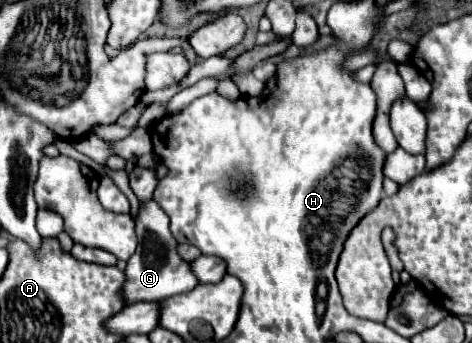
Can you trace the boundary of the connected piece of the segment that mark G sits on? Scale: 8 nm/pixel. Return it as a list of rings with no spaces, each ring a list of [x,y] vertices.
[[[148,201],[146,205],[140,207],[138,219],[136,219],[136,235],[138,235],[138,249],[128,259],[128,265],[124,271],[126,281],[120,289],[122,301],[126,303],[160,301],[160,299],[168,299],[168,297],[192,291],[198,285],[198,279],[192,275],[190,265],[182,261],[176,253],[178,243],[174,241],[168,229],[168,217],[154,201]]]

